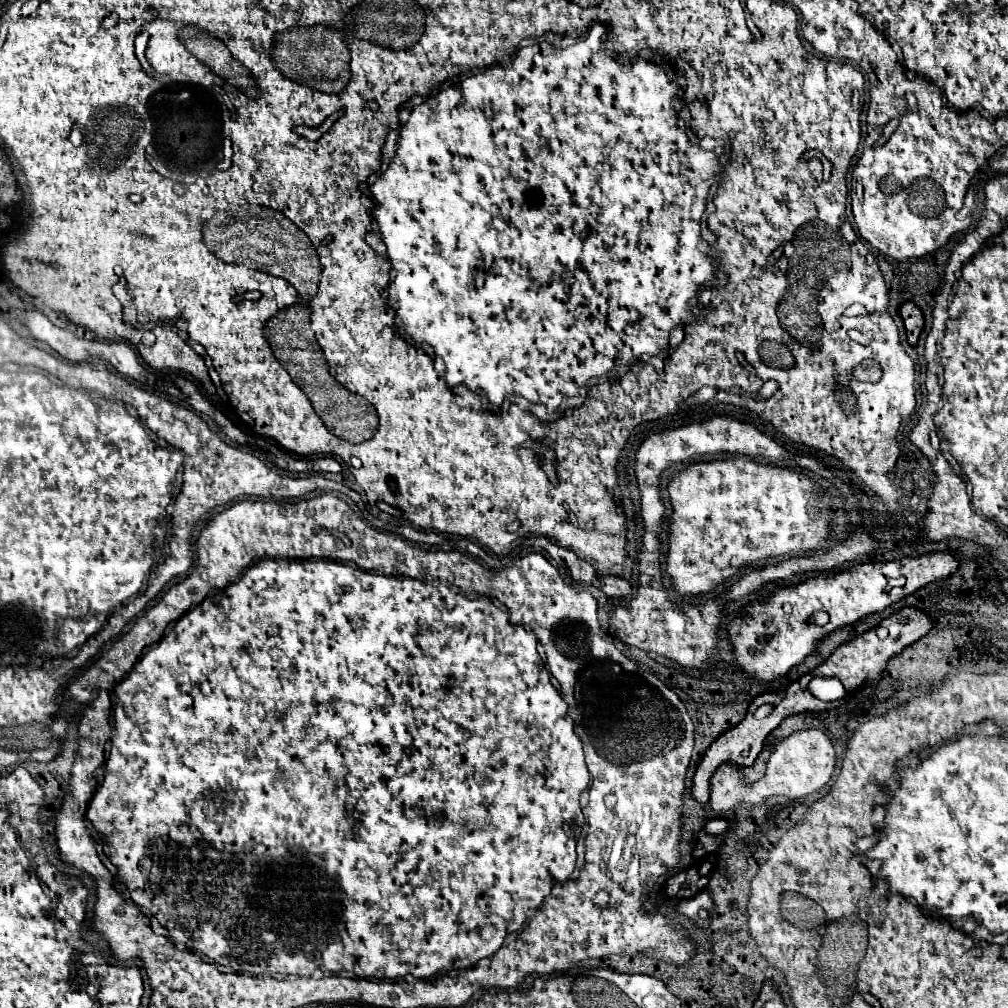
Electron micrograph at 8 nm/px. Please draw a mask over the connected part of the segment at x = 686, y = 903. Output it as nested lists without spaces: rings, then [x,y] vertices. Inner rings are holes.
[[[708,889],[700,891],[692,899],[682,899],[678,905],[678,911],[692,919],[698,927],[708,927],[710,925],[710,911],[714,909],[714,901]]]

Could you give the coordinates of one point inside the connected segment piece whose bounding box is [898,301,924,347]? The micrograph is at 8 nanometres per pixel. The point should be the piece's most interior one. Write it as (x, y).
(912, 316)

